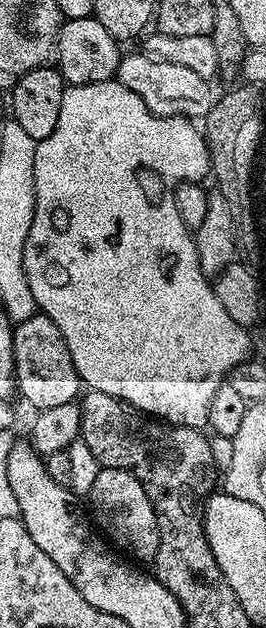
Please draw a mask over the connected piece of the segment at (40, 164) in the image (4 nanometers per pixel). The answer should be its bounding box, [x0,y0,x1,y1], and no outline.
[23,79,250,429]

